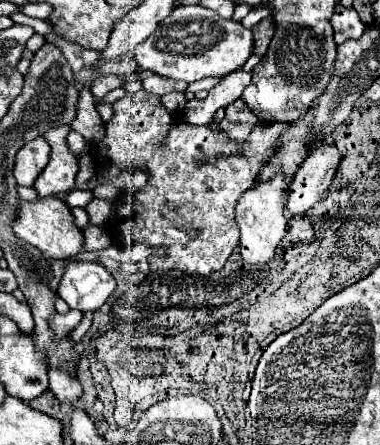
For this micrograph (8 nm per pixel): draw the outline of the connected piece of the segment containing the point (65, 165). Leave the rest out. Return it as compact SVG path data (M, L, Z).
M63 125L43 135L47 143L51 143L51 159L33 185L39 197L67 193L75 187L75 175L79 171L79 157L73 155L67 147L65 139L69 131L71 131L69 125Z

